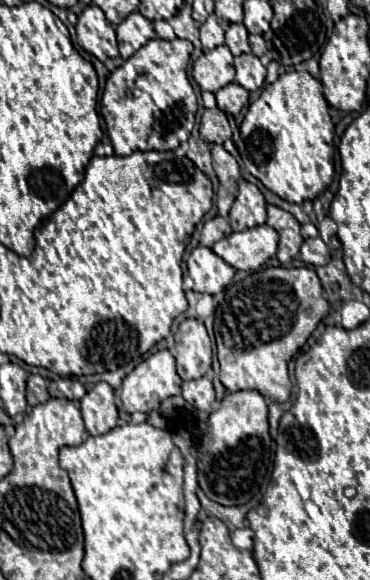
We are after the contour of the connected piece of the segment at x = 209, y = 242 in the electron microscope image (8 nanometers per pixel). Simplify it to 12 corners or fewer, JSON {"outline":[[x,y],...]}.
{"outline":[[215,221],[205,223],[200,244],[211,248],[215,241],[225,237]]}

